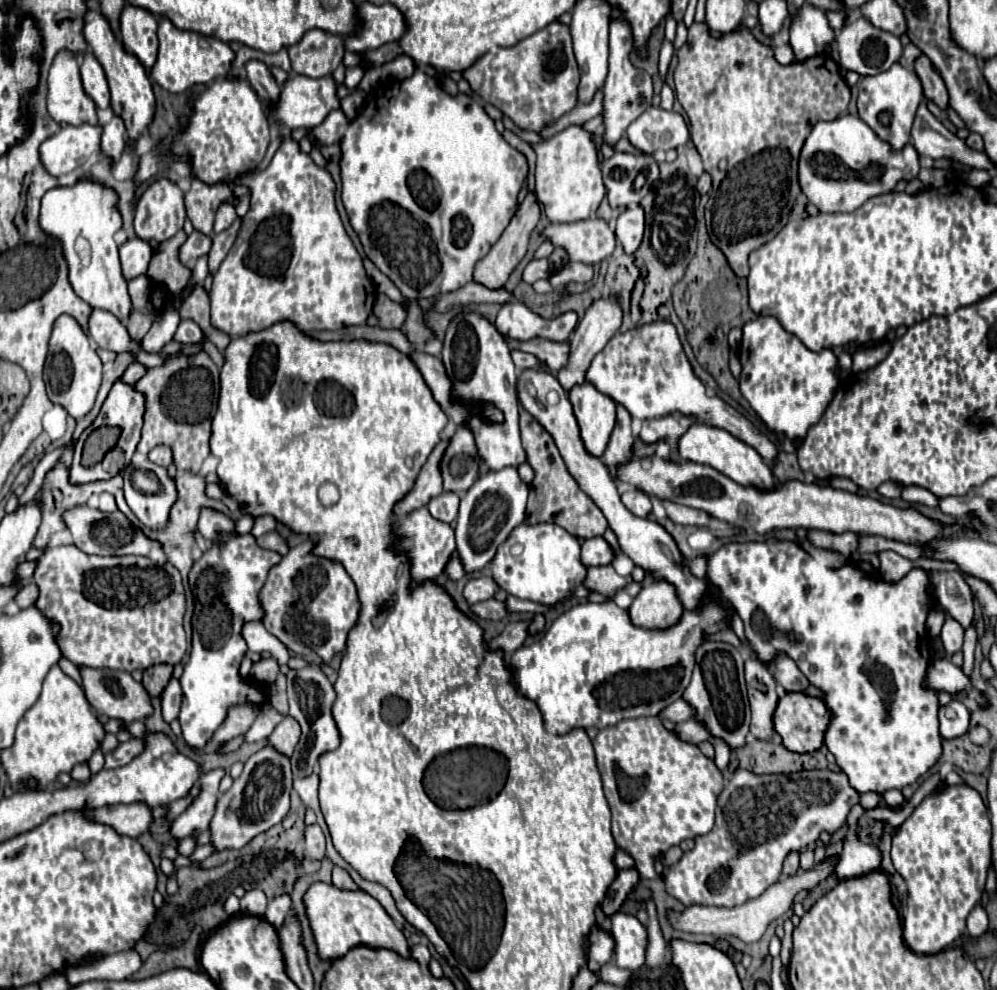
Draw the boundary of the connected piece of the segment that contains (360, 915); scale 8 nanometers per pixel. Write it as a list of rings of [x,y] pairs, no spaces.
[[[314,883],[304,895],[306,915],[310,919],[314,939],[324,959],[336,959],[346,955],[356,945],[372,945],[398,951],[400,955],[410,955],[408,941],[402,935],[402,929],[388,917],[382,905],[364,891],[342,891],[334,885]]]

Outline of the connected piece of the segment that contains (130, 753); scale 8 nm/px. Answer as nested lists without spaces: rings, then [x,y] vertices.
[[[130,739],[130,741],[126,741],[126,743],[120,743],[116,751],[112,751],[112,753],[106,755],[104,767],[106,767],[106,769],[122,767],[122,765],[130,763],[134,757],[138,757],[142,751],[144,751],[144,741],[142,741],[142,739]]]

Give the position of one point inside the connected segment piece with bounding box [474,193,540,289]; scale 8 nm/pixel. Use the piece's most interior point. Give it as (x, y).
(493, 270)

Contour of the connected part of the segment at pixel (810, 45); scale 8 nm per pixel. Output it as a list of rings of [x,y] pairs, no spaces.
[[[804,3],[794,15],[788,17],[788,31],[790,45],[798,61],[822,53],[824,45],[834,41],[834,33],[824,11],[812,7],[810,3]]]

